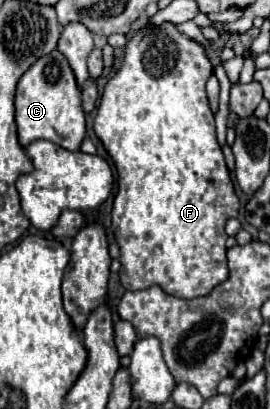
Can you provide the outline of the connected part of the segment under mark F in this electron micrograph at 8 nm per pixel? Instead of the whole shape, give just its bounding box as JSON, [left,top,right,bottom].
[93,22,241,298]

